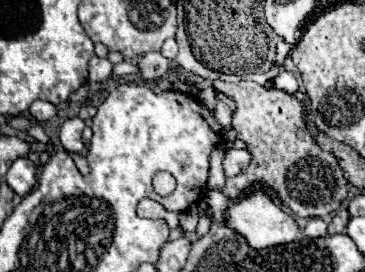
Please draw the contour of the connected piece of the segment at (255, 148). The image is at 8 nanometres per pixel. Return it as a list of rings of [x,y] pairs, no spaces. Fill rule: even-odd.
[[[214,80],[214,90],[222,92],[226,98],[230,98],[236,104],[232,128],[236,130],[238,140],[242,140],[246,144],[246,150],[252,154],[250,166],[242,174],[226,180],[226,184],[222,188],[224,196],[228,196],[230,200],[236,200],[242,192],[246,192],[250,186],[254,186],[254,180],[256,180],[256,182],[272,188],[280,196],[280,200],[294,212],[294,216],[302,216],[302,218],[324,216],[324,214],[330,214],[342,206],[342,202],[348,196],[348,182],[344,178],[344,172],[342,172],[336,156],[330,152],[324,152],[316,144],[312,134],[308,132],[306,120],[302,116],[304,108],[296,96],[292,96],[284,90],[278,90],[278,88],[264,88],[256,82],[246,82],[246,80],[234,82],[234,84]]]

